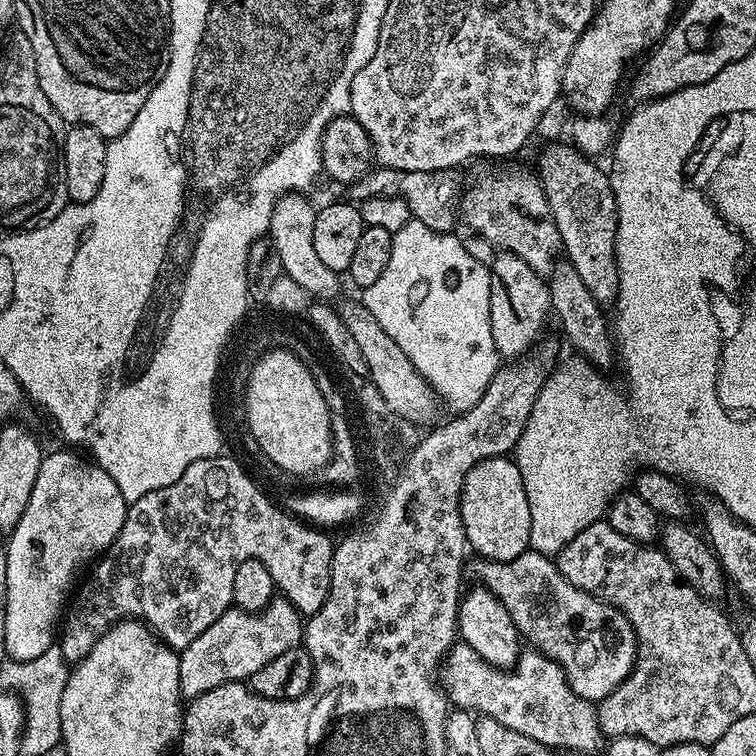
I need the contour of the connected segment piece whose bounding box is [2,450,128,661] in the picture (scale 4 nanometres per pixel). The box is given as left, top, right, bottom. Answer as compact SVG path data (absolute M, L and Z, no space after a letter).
M49 451L45 455L42 466L38 466L38 479L34 482L34 491L30 493L30 502L22 518L18 518L18 526L14 526L14 530L7 537L6 594L2 598L4 604L2 626L6 630L4 641L6 656L10 660L34 659L45 653L54 643L58 636L58 625L73 595L72 583L75 582L80 567L88 563L91 565L107 552L111 544L116 543L122 530L122 522L128 513L128 505L122 498L122 490L118 490L114 478L110 478L106 470L102 470L99 464L75 451L64 451L68 452Z

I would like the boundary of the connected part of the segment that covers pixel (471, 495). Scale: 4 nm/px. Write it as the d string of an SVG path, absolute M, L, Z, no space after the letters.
M491 456L474 466L462 482L460 513L468 547L477 557L510 562L530 548L530 502L515 459Z

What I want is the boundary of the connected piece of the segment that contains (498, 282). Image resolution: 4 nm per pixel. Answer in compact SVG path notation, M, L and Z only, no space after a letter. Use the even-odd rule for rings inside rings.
M497 251L490 271L490 334L494 334L494 346L501 357L519 358L533 351L545 331L544 323L550 318L548 286L518 254Z

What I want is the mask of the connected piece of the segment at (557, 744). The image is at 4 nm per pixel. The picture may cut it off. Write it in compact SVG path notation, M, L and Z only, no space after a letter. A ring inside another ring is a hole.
M457 642L449 650L442 665L442 688L453 709L494 718L494 722L502 722L502 726L510 726L510 730L518 730L518 734L526 734L526 738L534 738L534 742L544 744L553 750L565 748L568 752L596 752L600 747L600 751L605 747L606 737L600 731L597 705L574 694L564 671L538 651L521 651L516 664L509 670L495 668L482 658L482 654L470 650L468 644Z

